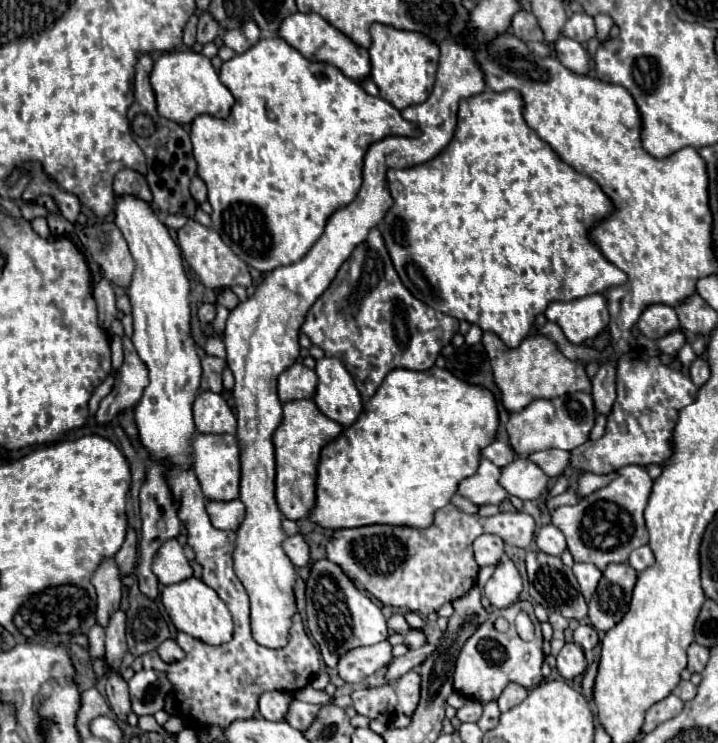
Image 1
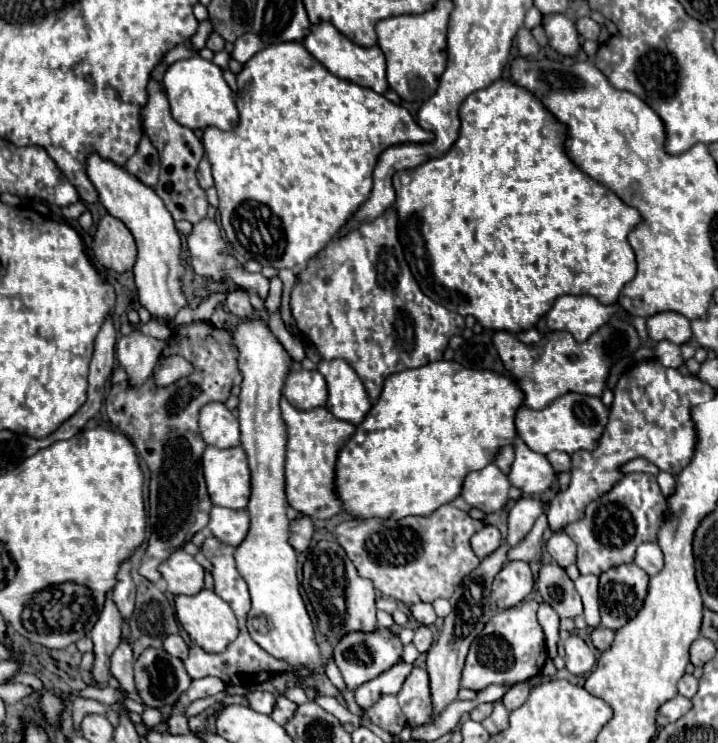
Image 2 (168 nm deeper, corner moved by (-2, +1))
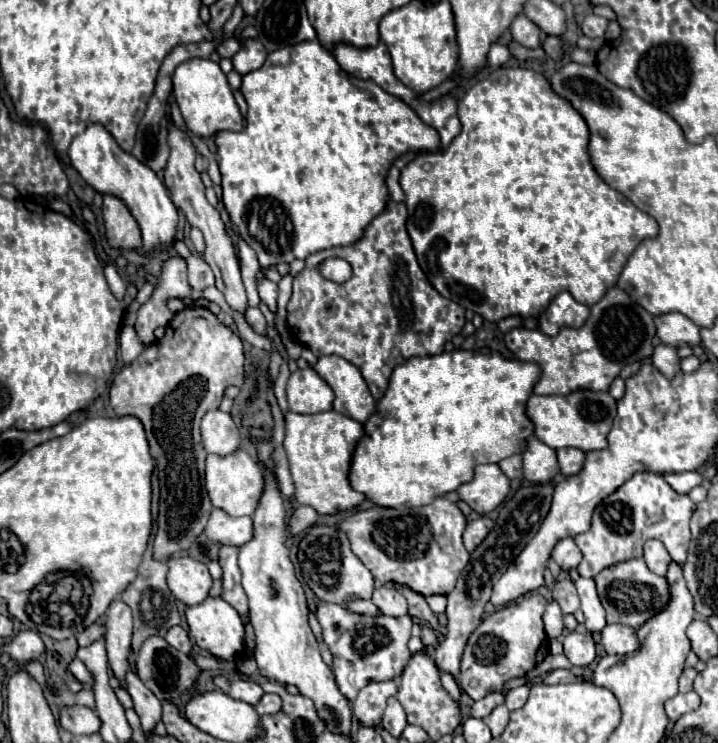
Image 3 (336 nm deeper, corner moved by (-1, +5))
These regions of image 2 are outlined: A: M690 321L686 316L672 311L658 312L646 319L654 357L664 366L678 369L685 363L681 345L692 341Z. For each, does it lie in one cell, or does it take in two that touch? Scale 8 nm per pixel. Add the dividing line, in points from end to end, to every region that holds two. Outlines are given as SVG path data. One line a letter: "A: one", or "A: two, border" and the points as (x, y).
A: two, border (653, 344), (662, 339), (668, 339), (680, 345)

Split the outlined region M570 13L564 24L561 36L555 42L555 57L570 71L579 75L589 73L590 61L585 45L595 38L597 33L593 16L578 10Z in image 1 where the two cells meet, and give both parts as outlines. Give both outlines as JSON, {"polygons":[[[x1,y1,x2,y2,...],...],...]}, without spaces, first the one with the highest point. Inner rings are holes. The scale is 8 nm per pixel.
{"polygons":[[[578,10,579,13,570,13,567,21,564,24,561,35,570,37,574,41,578,41,583,45,586,45,589,40,595,38,597,33,593,16,587,15,586,12]],[[565,35,558,36,555,42,555,57,570,71,579,75,589,73,590,61,585,45,566,37]]]}

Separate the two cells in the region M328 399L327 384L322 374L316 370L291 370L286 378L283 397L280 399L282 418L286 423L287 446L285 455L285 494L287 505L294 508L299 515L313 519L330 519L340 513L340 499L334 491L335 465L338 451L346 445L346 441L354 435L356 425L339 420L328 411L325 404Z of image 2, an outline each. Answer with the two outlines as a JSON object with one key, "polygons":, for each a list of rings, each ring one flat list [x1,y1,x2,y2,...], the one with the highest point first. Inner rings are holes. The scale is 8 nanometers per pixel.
{"polygons":[[[291,370,286,378,283,398,300,410,325,406,328,399,327,384,316,370]],[[280,399,282,418,286,423,285,494,287,505,299,515,313,519,330,519,340,513,340,499,334,491,335,465,338,451,354,435,356,425,339,420,325,406,300,410]]]}

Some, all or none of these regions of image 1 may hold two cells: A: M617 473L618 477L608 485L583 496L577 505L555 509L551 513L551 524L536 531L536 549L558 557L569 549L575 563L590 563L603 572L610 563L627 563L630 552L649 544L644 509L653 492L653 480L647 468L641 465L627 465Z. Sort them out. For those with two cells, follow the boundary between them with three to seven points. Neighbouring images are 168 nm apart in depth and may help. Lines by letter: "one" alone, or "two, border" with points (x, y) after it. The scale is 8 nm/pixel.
A: two, border (551, 524), (563, 534), (567, 548)

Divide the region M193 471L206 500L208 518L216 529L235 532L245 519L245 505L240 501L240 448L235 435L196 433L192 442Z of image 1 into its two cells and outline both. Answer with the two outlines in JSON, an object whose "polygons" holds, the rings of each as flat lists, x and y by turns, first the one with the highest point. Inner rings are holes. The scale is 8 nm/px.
{"polygons":[[[196,433,192,442,193,471,198,478,205,500,232,501,240,496,240,448,235,435]],[[239,499,205,502,208,518,216,529,235,532,245,519,245,505]]]}

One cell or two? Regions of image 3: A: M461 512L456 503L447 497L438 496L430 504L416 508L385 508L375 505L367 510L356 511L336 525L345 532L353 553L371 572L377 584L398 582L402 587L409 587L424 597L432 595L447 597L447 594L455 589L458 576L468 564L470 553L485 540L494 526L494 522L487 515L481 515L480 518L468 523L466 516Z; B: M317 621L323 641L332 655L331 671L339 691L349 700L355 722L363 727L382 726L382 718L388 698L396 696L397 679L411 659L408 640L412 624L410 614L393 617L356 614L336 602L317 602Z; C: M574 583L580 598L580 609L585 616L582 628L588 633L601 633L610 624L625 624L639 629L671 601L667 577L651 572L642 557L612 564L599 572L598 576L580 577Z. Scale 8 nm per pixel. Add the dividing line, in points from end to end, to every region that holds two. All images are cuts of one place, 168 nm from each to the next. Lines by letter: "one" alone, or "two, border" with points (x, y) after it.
A: two, border (467, 522), (461, 534), (461, 541), (470, 552)
B: two, border (396, 680), (371, 681), (357, 693), (356, 698), (350, 703)
C: two, border (594, 578), (593, 581), (598, 598), (605, 610), (607, 624)

